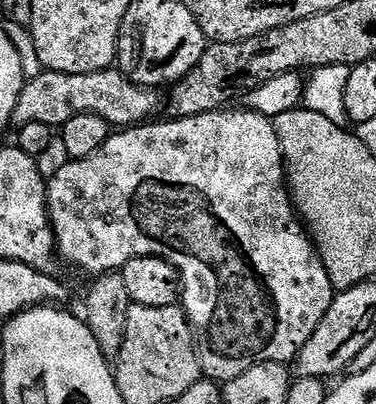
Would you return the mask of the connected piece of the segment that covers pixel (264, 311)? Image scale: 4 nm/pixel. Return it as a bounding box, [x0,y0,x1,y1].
[47,109,335,381]

